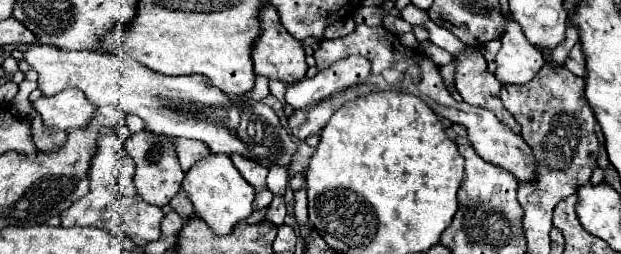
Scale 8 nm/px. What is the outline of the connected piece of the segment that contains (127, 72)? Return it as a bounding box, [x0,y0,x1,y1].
[23,45,297,167]

